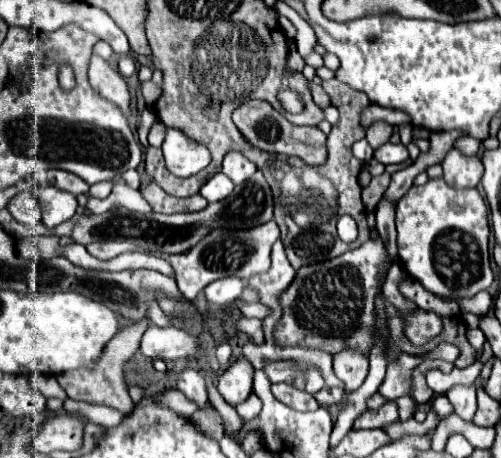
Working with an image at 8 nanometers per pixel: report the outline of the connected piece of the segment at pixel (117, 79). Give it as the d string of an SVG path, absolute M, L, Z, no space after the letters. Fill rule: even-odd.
M92 54L90 58L90 66L88 66L88 78L92 88L112 100L114 104L120 106L120 110L124 112L124 116L130 114L130 92L128 86L124 82L124 78L120 76L118 70L112 68L110 62L106 62L104 58L100 58L98 54Z

